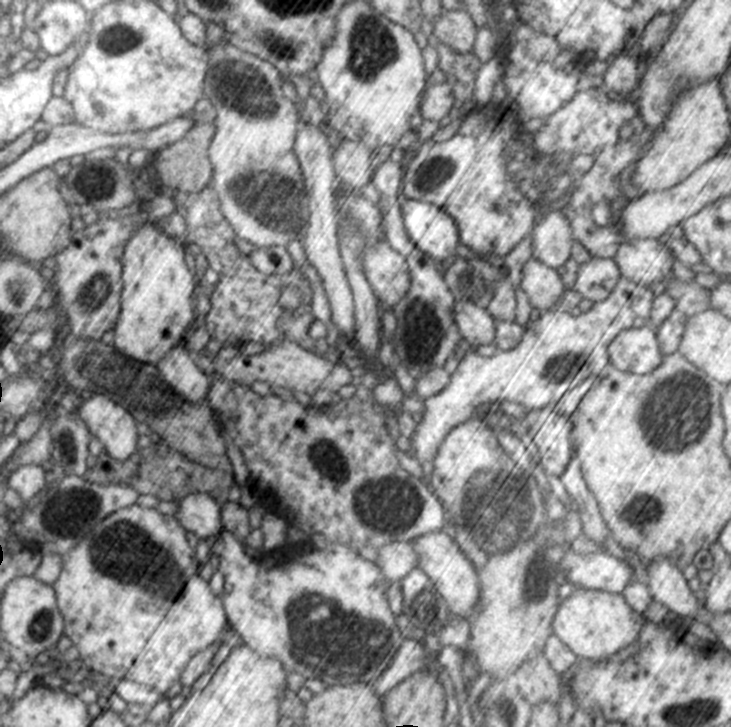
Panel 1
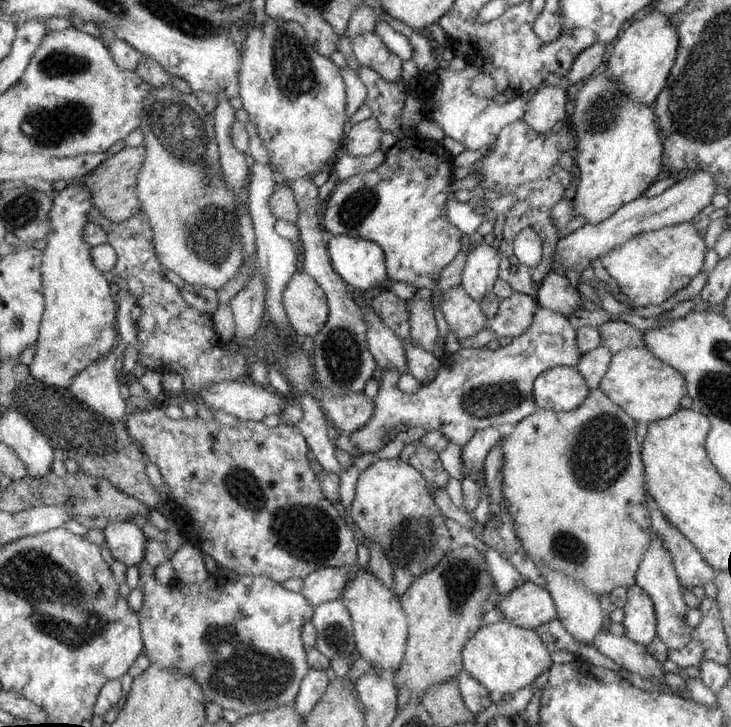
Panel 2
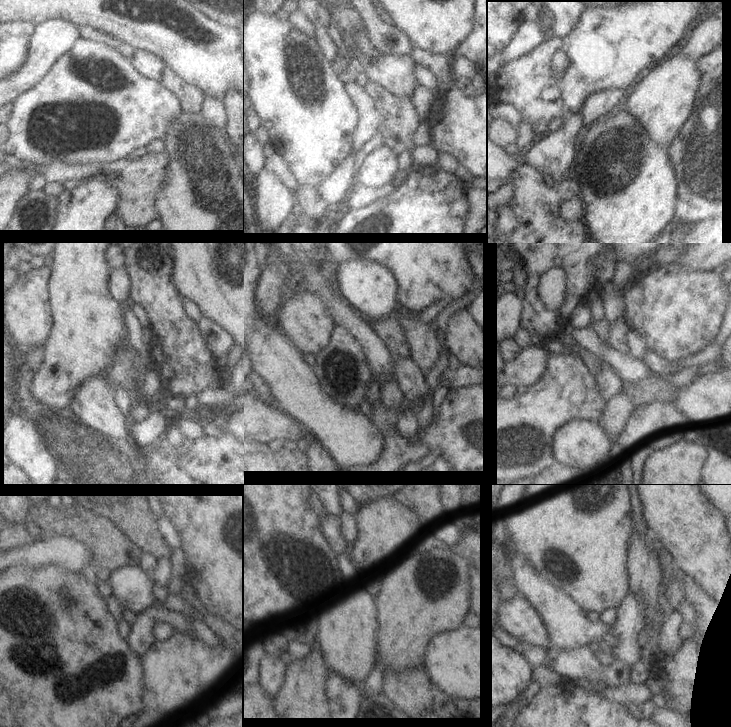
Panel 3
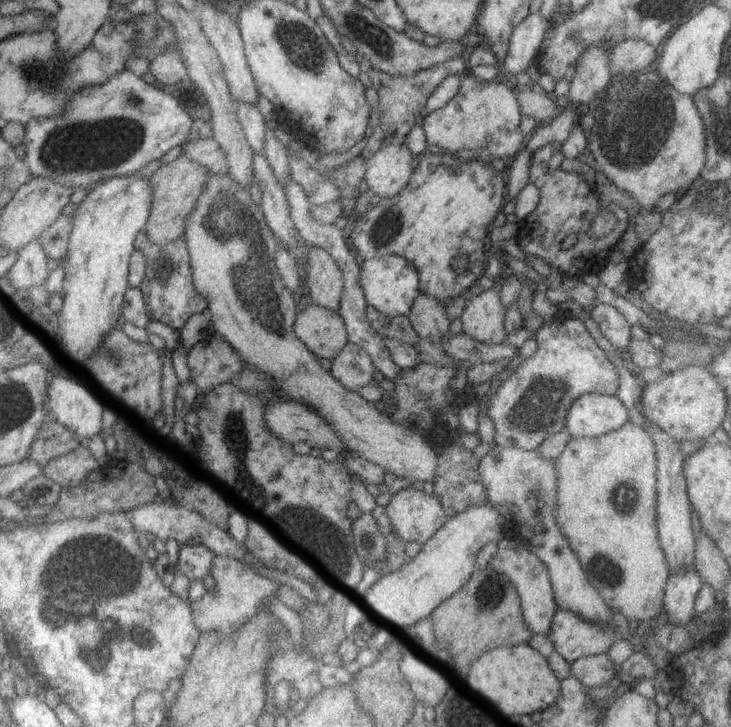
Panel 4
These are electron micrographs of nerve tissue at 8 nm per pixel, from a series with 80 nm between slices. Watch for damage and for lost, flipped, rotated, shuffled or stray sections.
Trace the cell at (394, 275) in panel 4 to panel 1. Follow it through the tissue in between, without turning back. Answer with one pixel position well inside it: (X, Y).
(434, 232)

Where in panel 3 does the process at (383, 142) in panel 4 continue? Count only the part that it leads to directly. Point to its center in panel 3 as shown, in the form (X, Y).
(399, 119)

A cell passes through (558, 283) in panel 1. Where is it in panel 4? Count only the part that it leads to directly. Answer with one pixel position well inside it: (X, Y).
(483, 319)

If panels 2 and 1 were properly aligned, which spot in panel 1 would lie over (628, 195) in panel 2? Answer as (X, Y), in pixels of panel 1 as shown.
(703, 154)

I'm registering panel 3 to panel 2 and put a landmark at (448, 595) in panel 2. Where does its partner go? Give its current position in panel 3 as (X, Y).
(419, 598)

